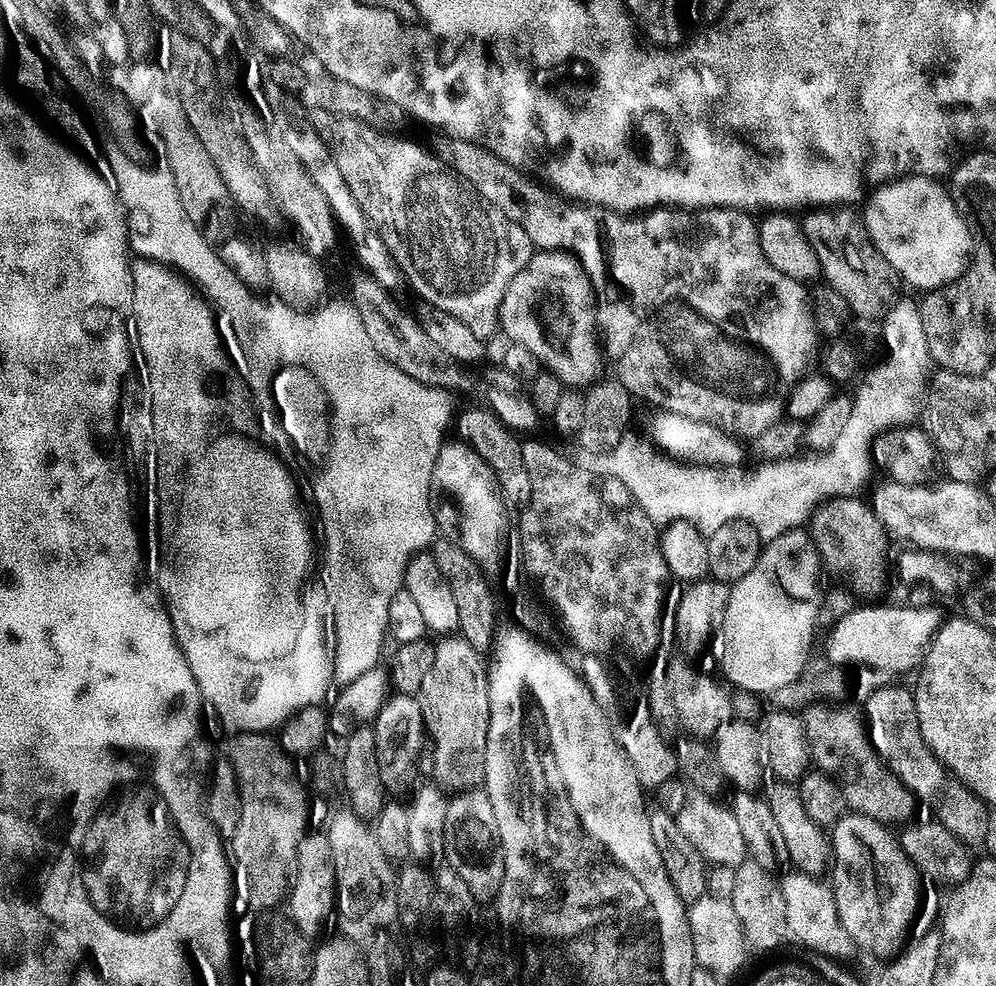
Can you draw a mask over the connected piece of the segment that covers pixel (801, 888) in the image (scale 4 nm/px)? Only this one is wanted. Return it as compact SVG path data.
M792 870L789 873L789 876L779 877L782 898L786 898L787 939L793 940L801 949L826 955L836 961L847 961L847 956L851 952L855 953L857 947L850 934L846 934L842 918L838 918L838 906L834 902L831 887L825 881L824 885L820 876L811 876L799 870Z

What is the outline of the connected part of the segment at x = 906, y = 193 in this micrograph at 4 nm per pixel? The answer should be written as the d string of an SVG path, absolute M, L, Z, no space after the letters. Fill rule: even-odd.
M902 176L873 187L863 205L862 219L868 237L882 258L890 262L897 277L919 290L954 282L968 267L974 251L972 232L952 201L953 193L940 184L943 183L939 179L930 176Z

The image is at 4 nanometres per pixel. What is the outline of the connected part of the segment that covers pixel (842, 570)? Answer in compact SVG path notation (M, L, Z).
M833 496L813 509L806 525L820 555L820 563L836 576L841 576L857 597L876 596L884 588L890 576L890 537L882 522L874 514L871 503L860 501L856 496Z

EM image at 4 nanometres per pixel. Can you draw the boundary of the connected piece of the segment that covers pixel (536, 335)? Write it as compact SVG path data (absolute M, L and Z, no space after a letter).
M533 251L530 262L522 271L514 274L502 298L498 328L501 333L504 331L509 336L507 339L511 343L529 348L542 361L543 367L569 389L583 389L601 375L602 344L596 327L596 295L590 278L584 273L583 264L569 253Z

